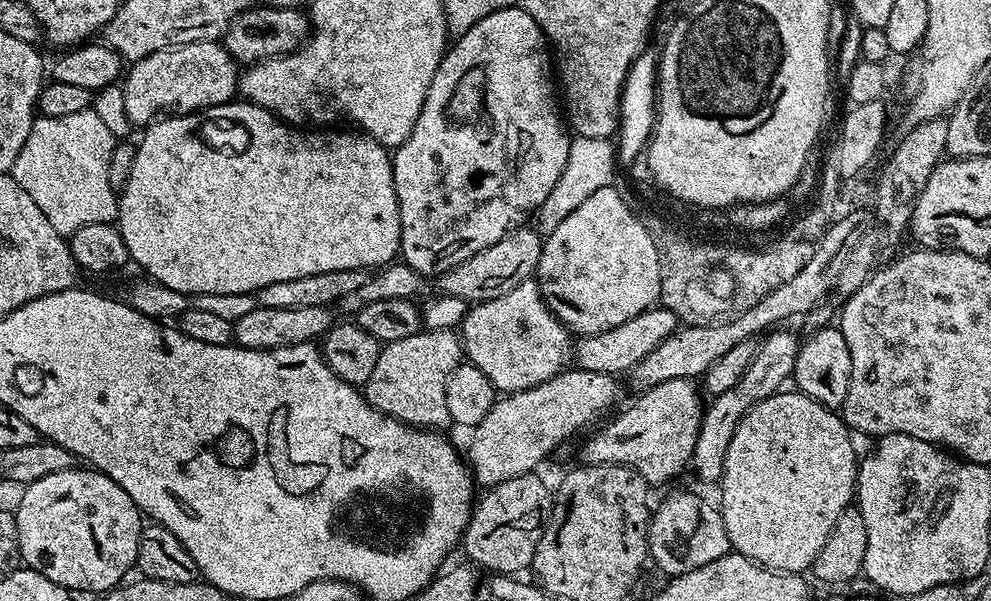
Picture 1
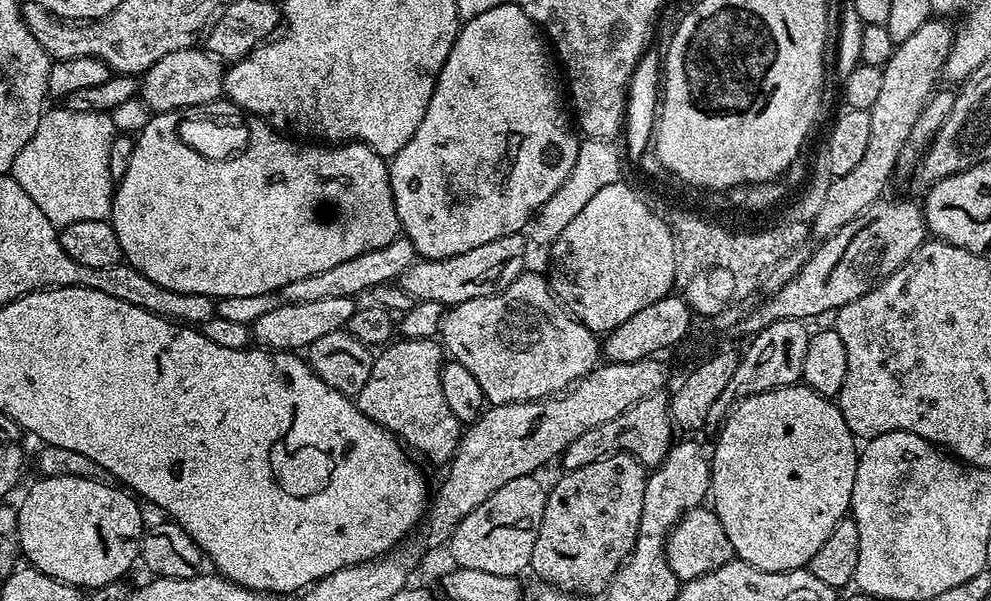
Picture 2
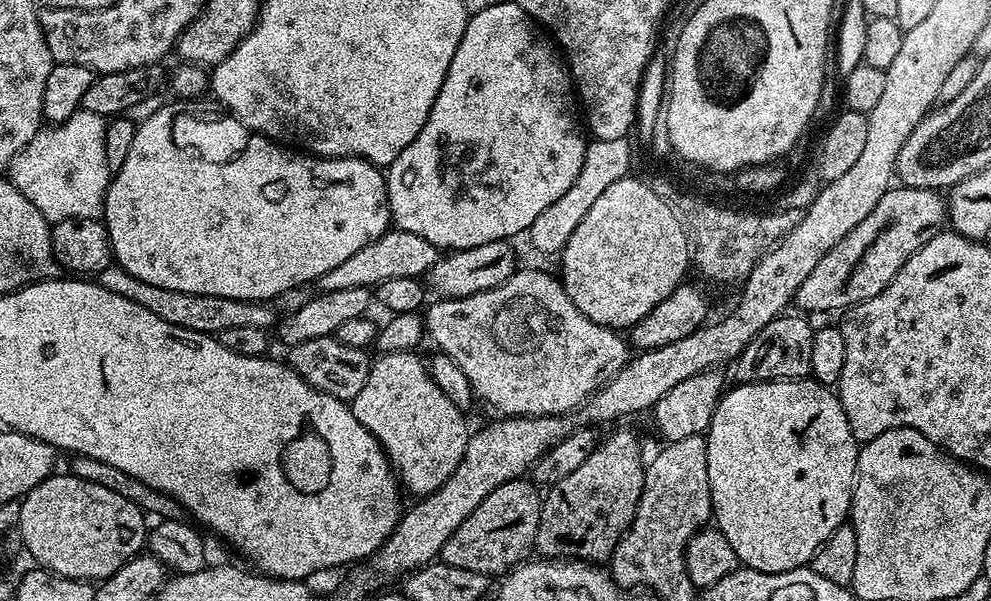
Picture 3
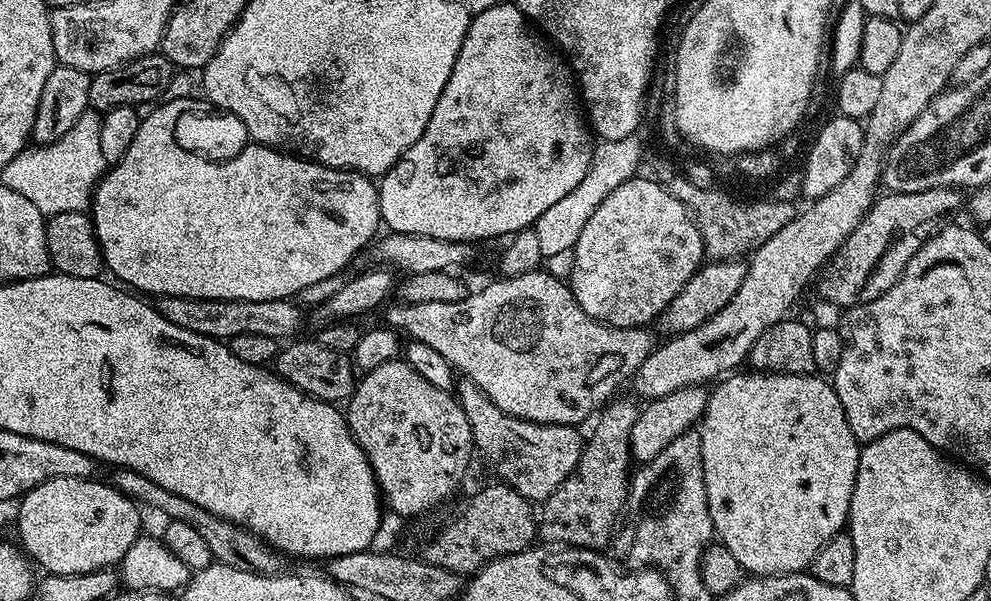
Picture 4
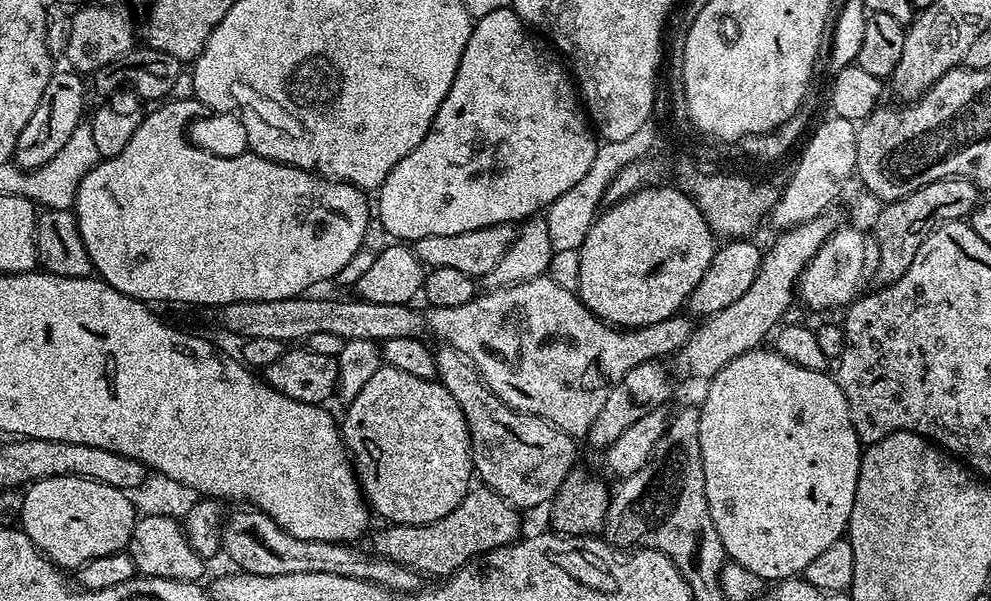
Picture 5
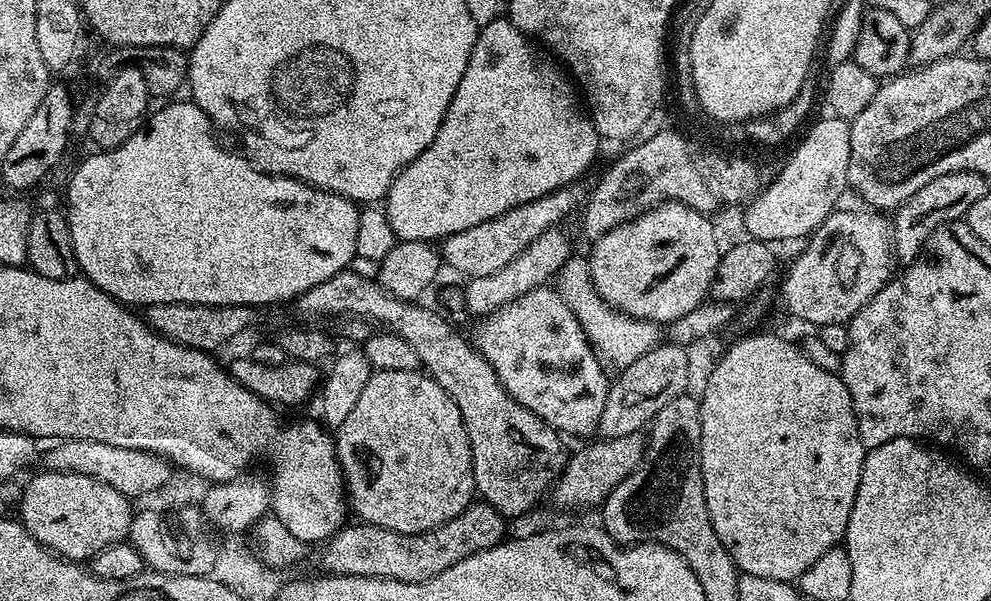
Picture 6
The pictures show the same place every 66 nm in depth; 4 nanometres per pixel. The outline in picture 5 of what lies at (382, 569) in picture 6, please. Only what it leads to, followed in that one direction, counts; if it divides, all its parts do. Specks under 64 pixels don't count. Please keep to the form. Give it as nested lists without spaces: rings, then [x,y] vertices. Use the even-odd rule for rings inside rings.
[[[476,486],[464,495],[462,502],[458,506],[454,506],[454,510],[450,510],[450,514],[446,514],[446,518],[442,518],[438,522],[433,524],[394,524],[385,527],[385,532],[380,532],[376,536],[374,552],[377,556],[384,556],[387,560],[393,560],[402,566],[413,568],[414,571],[420,573],[421,577],[447,578],[455,574],[463,564],[469,564],[476,557],[483,556],[486,552],[493,552],[495,548],[514,544],[521,539],[520,516],[521,513],[518,509],[513,504],[505,502],[499,494],[490,491],[489,488]]]

